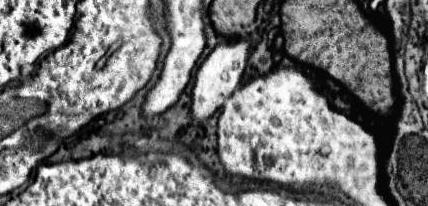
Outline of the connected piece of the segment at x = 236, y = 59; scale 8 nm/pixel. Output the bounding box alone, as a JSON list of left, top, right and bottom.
[191,39,251,125]

